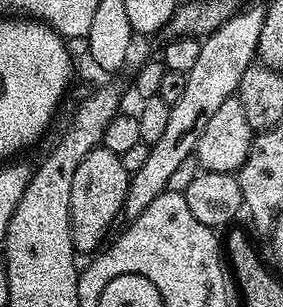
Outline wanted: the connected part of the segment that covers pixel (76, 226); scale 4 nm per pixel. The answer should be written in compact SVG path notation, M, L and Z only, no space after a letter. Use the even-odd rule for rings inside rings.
M97 147L89 151L86 159L82 159L78 171L74 171L72 190L70 191L72 243L76 246L77 250L84 251L84 249L92 249L91 251L96 251L101 248L100 240L107 235L108 228L116 221L116 216L121 216L124 208L124 199L128 196L129 180L130 175L126 171L126 167L122 167L122 159L118 153L112 153L109 149Z

